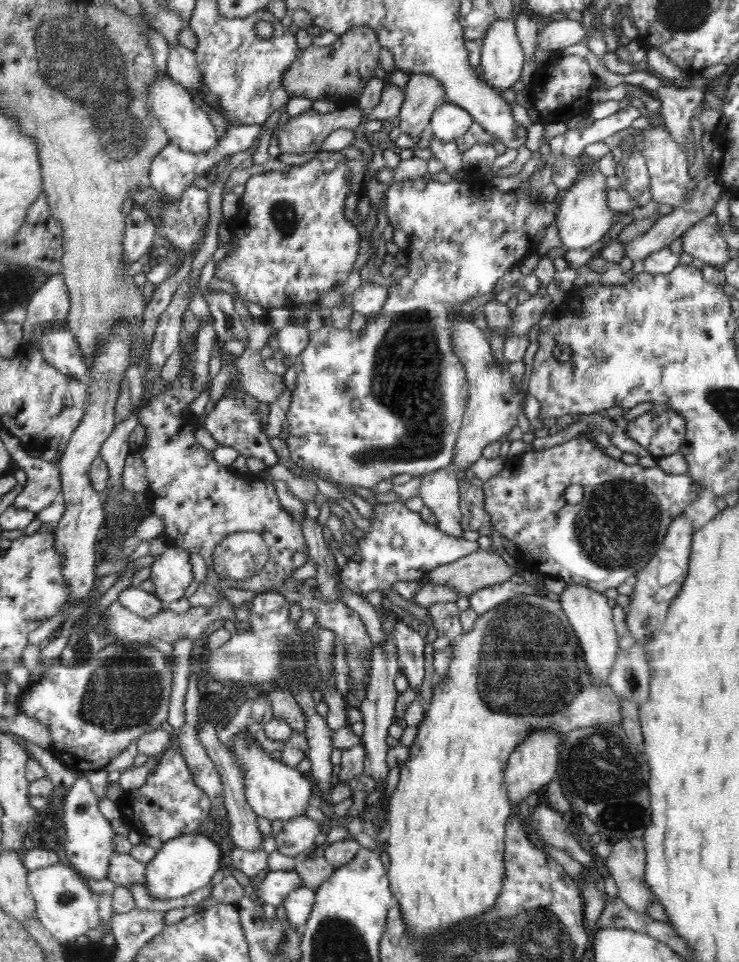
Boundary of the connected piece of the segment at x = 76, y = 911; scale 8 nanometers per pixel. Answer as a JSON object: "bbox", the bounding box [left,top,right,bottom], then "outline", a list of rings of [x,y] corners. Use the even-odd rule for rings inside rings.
{"bbox":[27,863,100,945],"outline":[[[58,863],[29,871],[27,883],[35,901],[37,919],[58,942],[72,945],[78,936],[100,926],[99,896],[92,893],[88,883],[72,866]]]}

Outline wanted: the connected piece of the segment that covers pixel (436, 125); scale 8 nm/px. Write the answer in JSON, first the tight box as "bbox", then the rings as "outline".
{"bbox":[429,102,474,142],"outline":[[[445,102],[433,112],[429,124],[434,138],[450,142],[466,134],[474,121],[474,117],[460,105]]]}

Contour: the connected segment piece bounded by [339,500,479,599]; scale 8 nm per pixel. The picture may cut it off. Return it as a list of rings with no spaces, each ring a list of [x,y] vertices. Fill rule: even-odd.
[[[401,500],[374,505],[370,527],[363,530],[364,535],[361,538],[355,538],[345,528],[343,530],[343,538],[351,546],[355,557],[347,560],[339,571],[339,577],[346,587],[365,599],[376,590],[383,592],[385,596],[384,590],[392,590],[396,582],[409,582],[414,585],[433,568],[457,561],[479,549],[477,541],[450,536],[437,525],[426,523],[420,513],[408,509]],[[394,536],[404,538],[404,544],[399,548],[392,546]]]

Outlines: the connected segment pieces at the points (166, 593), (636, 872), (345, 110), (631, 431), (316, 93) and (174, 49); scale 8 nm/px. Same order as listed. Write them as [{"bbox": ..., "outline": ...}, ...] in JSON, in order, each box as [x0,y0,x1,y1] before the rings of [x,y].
[{"bbox":[150,545,193,607],"outline":[[[167,545],[160,558],[151,564],[150,580],[165,607],[182,598],[193,579],[190,553],[180,547]]]},{"bbox":[605,839,656,913],"outline":[[[620,839],[611,846],[605,865],[616,882],[620,899],[632,909],[647,913],[647,906],[656,898],[645,881],[647,856],[643,839]]]},{"bbox":[278,106,361,155],"outline":[[[357,106],[339,107],[336,111],[321,114],[310,109],[290,117],[279,131],[278,147],[282,154],[303,155],[322,151],[324,140],[334,130],[356,129],[361,121]]]},{"bbox":[625,408,686,459],"outline":[[[670,408],[661,414],[646,412],[625,423],[628,436],[656,459],[679,451],[685,440],[686,426],[684,416]]]},{"bbox":[282,25,382,105],"outline":[[[368,25],[352,27],[328,46],[319,47],[312,44],[302,50],[300,56],[291,62],[290,68],[284,72],[282,86],[291,97],[302,96],[311,101],[326,99],[340,105],[343,100],[357,100],[366,83],[376,76],[382,47],[376,31]]]},{"bbox":[167,43,203,94],"outline":[[[180,43],[170,45],[167,60],[167,74],[174,81],[178,81],[184,89],[195,90],[203,94],[201,90],[201,72],[197,65],[195,51],[186,49]]]}]

